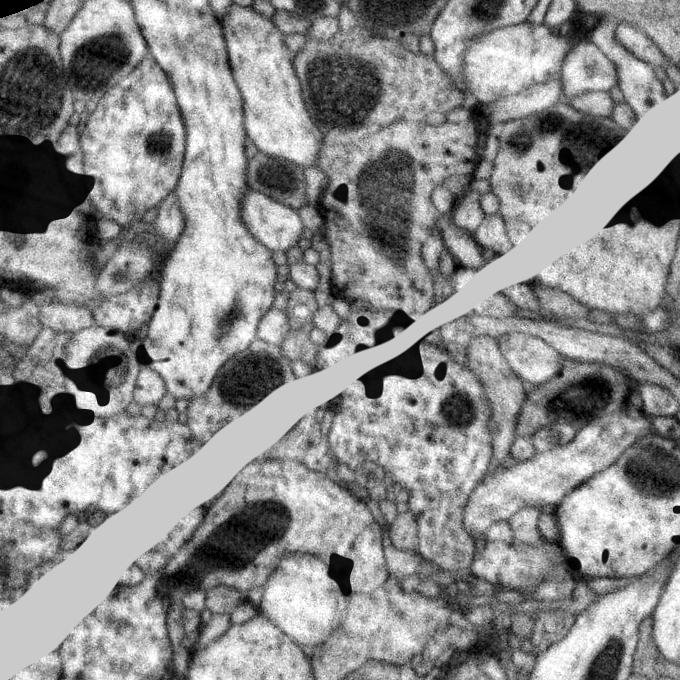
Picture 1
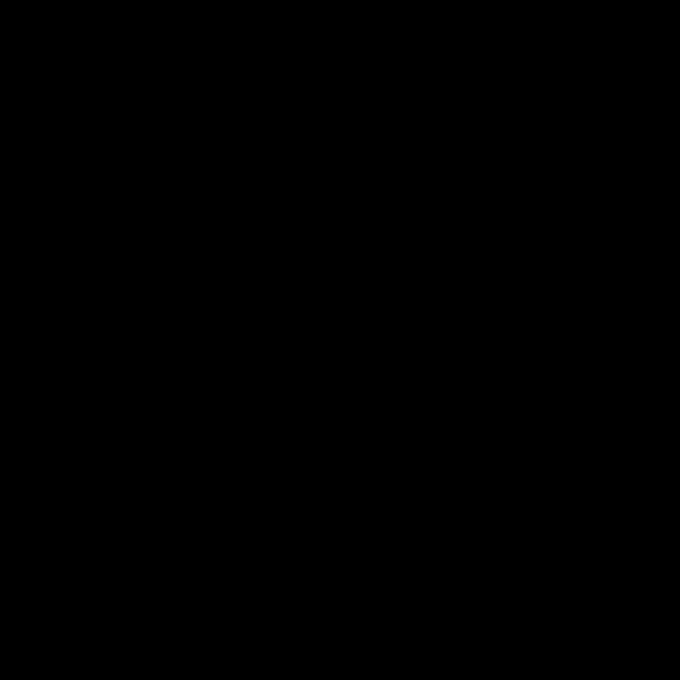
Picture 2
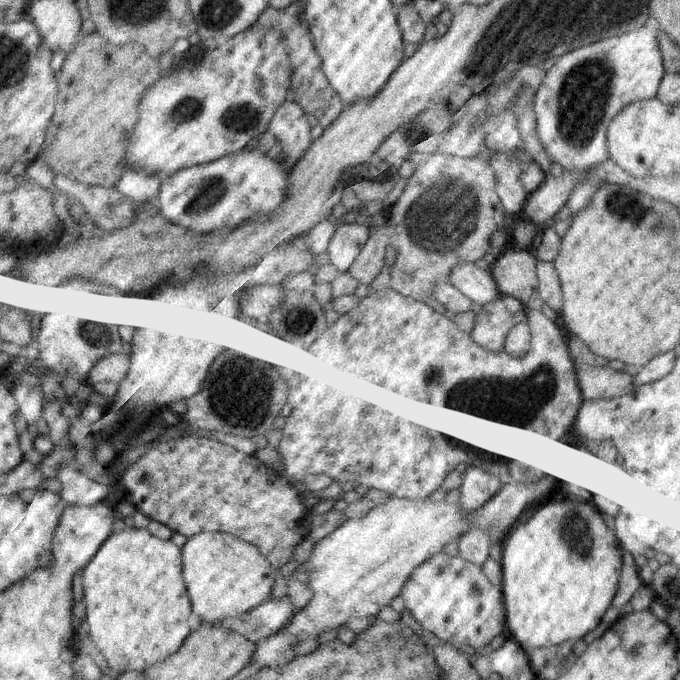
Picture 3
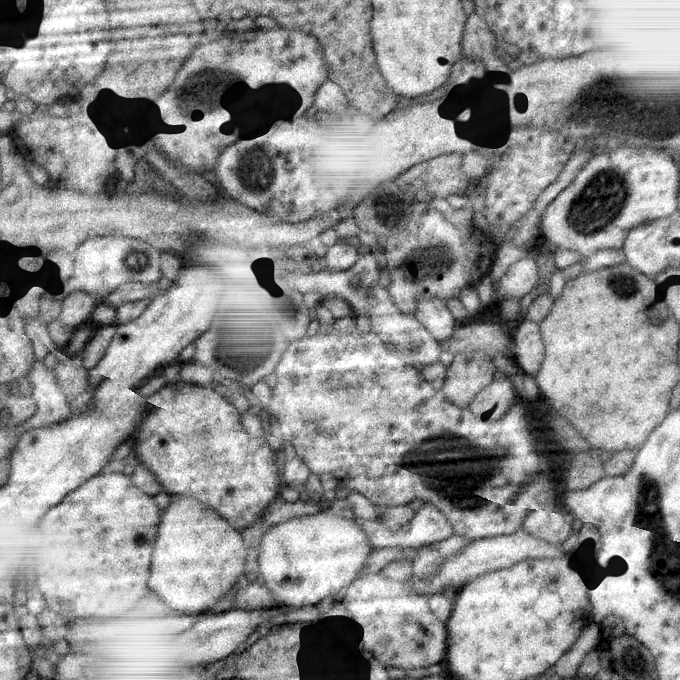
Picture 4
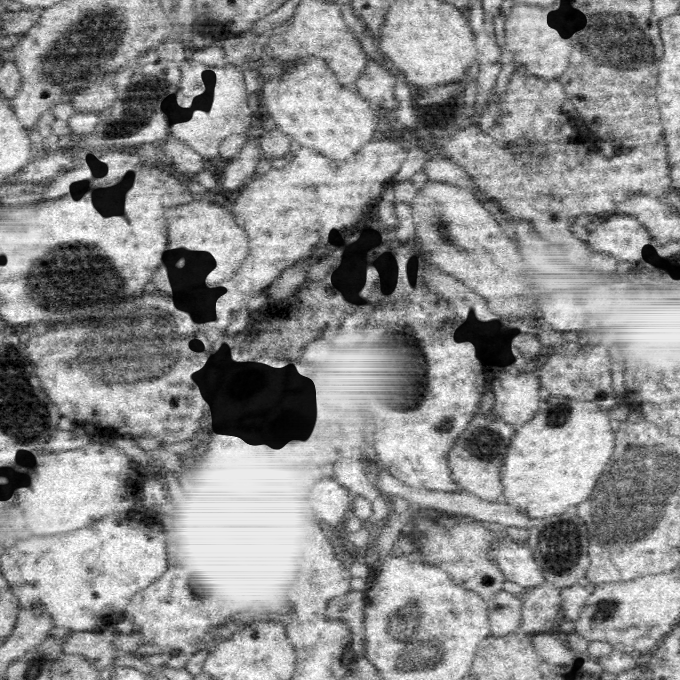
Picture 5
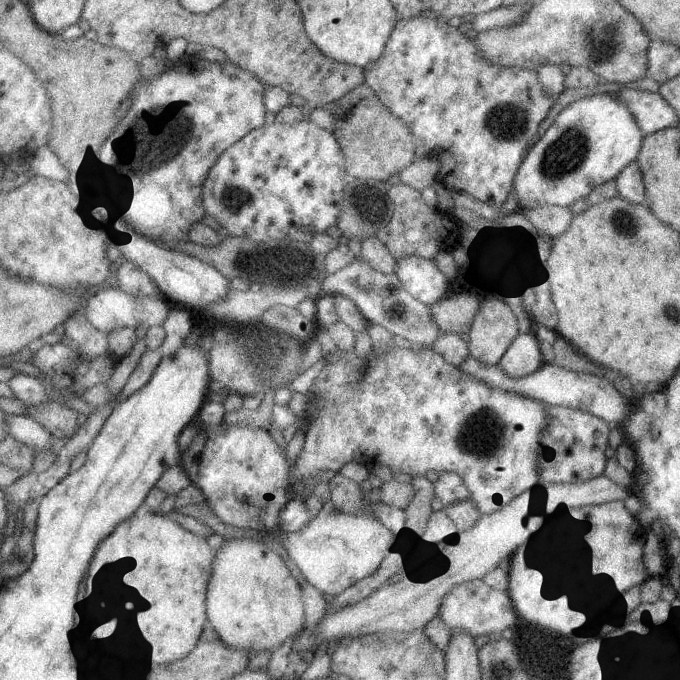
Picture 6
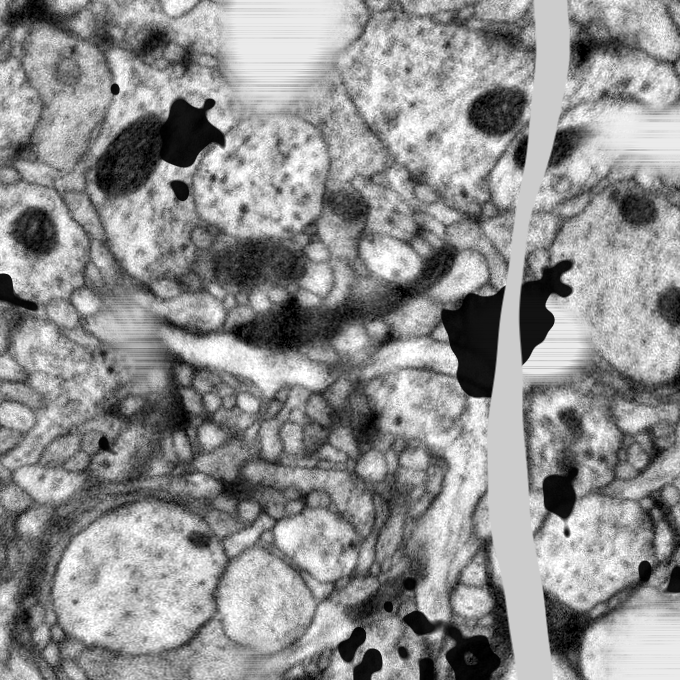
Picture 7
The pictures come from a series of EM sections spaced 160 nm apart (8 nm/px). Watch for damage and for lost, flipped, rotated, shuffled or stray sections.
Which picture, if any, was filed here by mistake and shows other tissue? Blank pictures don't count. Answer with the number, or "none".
5

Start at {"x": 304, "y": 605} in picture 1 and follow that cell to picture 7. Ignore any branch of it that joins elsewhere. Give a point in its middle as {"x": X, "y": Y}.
{"x": 269, "y": 603}

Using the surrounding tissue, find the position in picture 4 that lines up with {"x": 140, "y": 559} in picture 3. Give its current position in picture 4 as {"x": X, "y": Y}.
{"x": 105, "y": 512}

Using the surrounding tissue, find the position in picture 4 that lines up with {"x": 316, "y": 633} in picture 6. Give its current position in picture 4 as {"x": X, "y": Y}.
{"x": 256, "y": 622}

